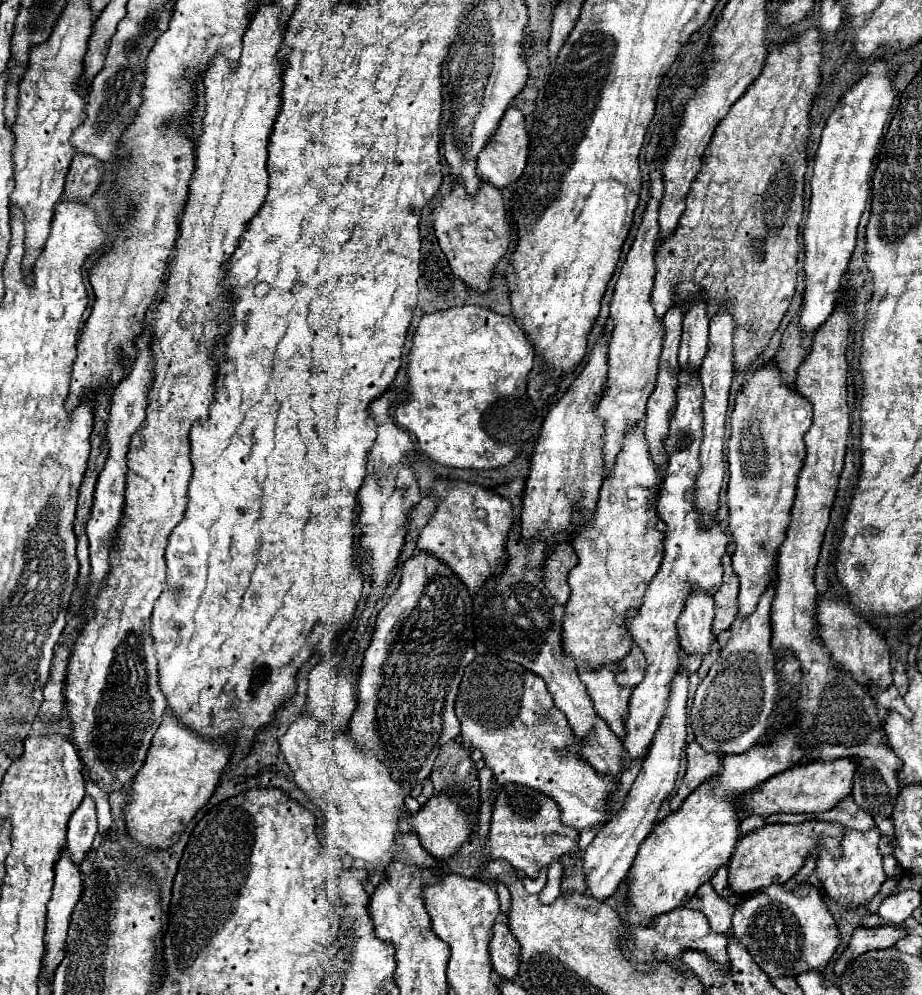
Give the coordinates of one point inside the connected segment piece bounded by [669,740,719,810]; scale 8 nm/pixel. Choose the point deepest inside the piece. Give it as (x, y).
(700, 765)

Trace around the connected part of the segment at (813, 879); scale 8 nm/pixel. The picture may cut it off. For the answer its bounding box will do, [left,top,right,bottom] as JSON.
[787,856,821,888]

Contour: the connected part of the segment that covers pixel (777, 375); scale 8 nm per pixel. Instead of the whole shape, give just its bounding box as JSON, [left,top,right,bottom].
[727,360,811,618]

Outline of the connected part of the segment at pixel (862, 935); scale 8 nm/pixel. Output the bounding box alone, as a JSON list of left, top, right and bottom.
[835,926,903,978]

